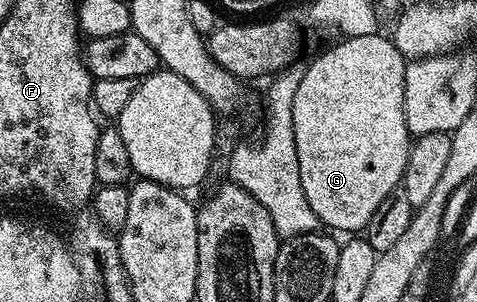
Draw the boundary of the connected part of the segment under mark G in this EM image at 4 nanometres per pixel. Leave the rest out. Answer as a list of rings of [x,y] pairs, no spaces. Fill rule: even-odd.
[[[381,32],[367,36],[355,36],[354,38],[342,37],[337,41],[341,42],[335,43],[330,50],[323,51],[313,63],[308,63],[305,66],[303,80],[299,80],[299,88],[295,91],[295,100],[293,101],[295,152],[299,156],[299,180],[303,180],[303,192],[307,196],[307,204],[311,204],[318,223],[322,227],[330,226],[330,228],[325,227],[330,231],[353,230],[349,232],[361,232],[371,220],[371,216],[375,216],[375,208],[379,208],[379,204],[383,204],[383,200],[387,200],[387,196],[392,190],[400,187],[401,177],[405,174],[405,165],[409,159],[411,135],[403,120],[403,84],[405,83],[407,59],[399,52],[392,37]]]

